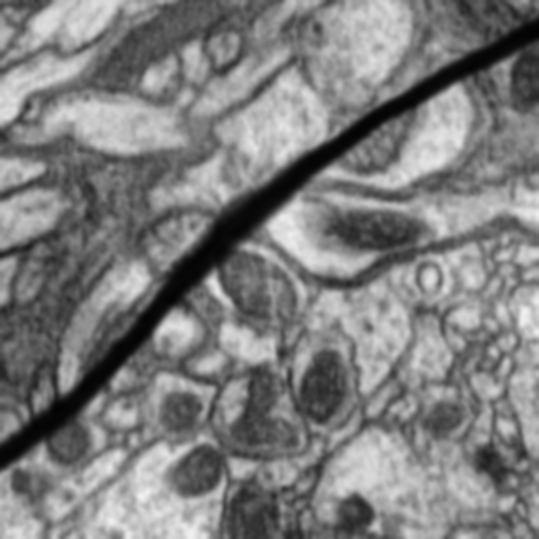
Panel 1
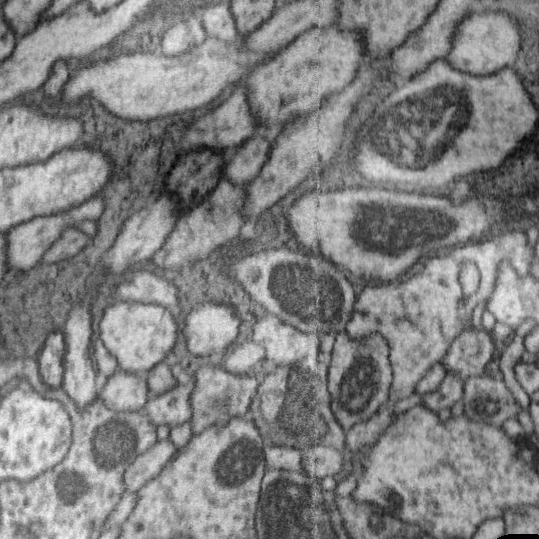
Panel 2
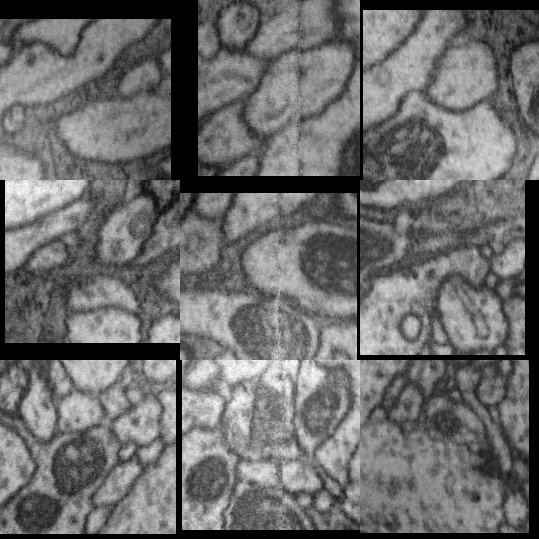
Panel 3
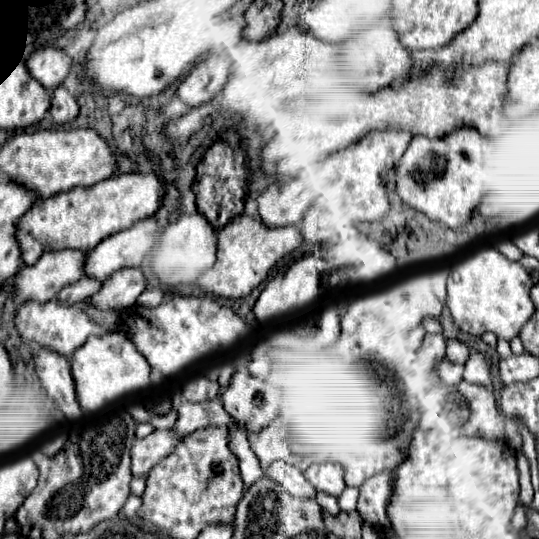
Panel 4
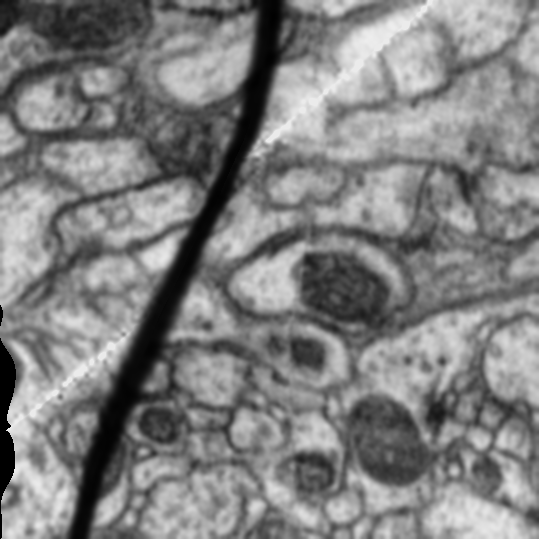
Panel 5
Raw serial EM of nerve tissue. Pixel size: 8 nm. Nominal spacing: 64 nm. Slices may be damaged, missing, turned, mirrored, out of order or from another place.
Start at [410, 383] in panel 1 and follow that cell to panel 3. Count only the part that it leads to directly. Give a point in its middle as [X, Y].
[427, 371]

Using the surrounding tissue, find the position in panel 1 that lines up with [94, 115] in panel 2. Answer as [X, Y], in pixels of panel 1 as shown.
[73, 149]

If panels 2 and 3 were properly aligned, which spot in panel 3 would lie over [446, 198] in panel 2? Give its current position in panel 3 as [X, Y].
[396, 218]

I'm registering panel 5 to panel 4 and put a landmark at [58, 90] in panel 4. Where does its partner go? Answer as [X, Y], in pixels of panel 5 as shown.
[97, 101]

